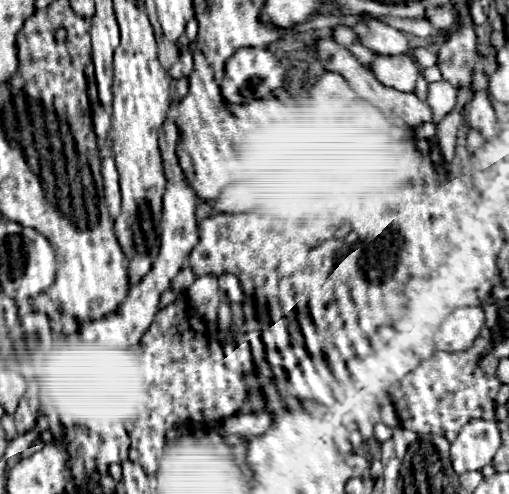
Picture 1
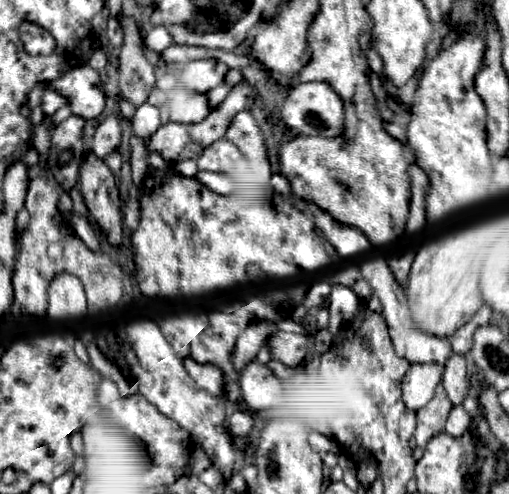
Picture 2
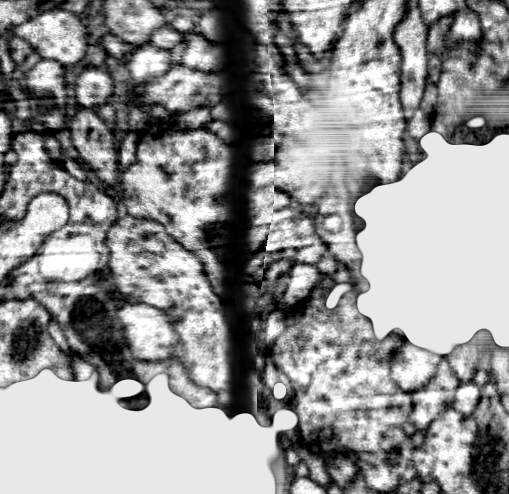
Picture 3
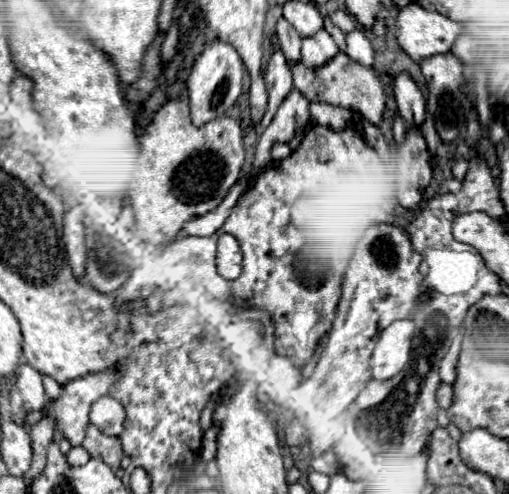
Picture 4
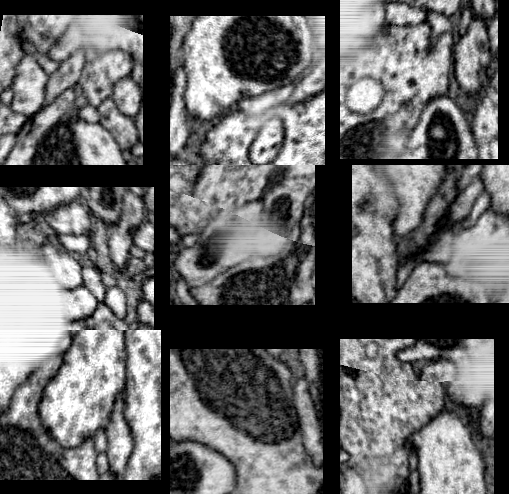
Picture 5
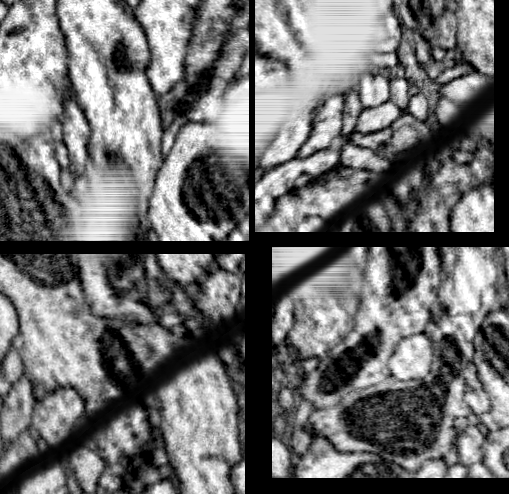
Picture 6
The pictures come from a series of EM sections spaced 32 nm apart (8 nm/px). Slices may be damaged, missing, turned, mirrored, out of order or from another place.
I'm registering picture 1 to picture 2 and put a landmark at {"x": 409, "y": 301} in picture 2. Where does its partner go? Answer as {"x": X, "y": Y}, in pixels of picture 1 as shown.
{"x": 128, "y": 292}

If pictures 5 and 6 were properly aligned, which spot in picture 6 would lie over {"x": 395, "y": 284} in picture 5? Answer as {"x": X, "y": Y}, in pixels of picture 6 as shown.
{"x": 162, "y": 147}

